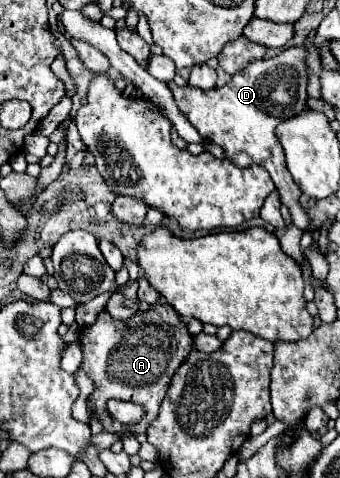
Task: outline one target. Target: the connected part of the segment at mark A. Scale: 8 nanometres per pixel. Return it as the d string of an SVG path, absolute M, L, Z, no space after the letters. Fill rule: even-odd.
M154 304L152 310L148 312L136 312L128 322L140 322L140 324L130 328L124 326L122 322L118 324L118 320L114 320L110 314L100 312L98 320L90 328L84 328L80 334L80 346L84 352L84 362L80 368L94 382L94 392L88 396L88 402L92 404L92 410L96 418L102 422L106 432L128 430L126 426L110 420L108 412L104 410L106 400L110 398L142 404L146 408L146 416L138 426L150 426L150 422L156 420L158 406L164 400L164 394L168 392L174 372L192 350L192 336L188 334L186 324L168 304ZM128 332L136 334L134 344L126 340L130 336Z

